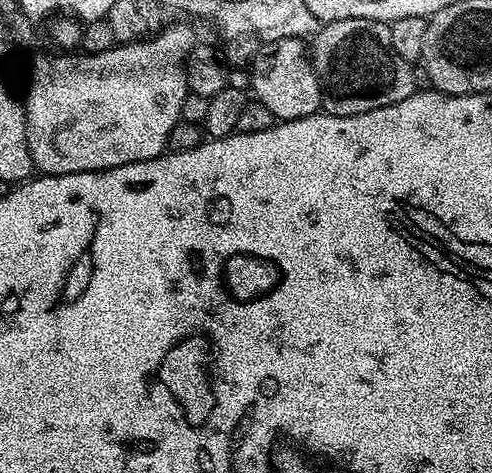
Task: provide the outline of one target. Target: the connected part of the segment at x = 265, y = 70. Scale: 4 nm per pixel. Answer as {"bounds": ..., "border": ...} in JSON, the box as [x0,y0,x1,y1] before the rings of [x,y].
{"bounds":[251,38,321,122],"border":[[[283,38],[265,42],[252,58],[251,93],[255,101],[266,104],[275,118],[281,122],[298,120],[321,109],[320,85],[312,67],[309,47],[303,38]]]}

